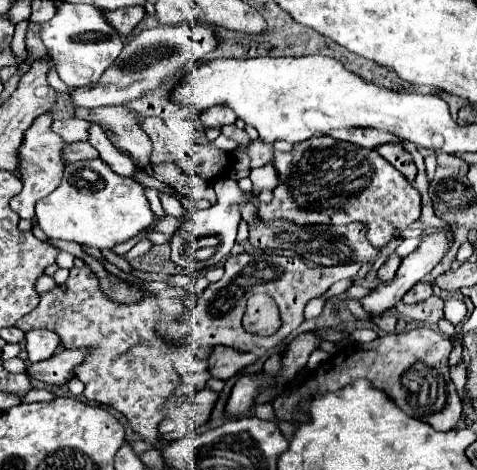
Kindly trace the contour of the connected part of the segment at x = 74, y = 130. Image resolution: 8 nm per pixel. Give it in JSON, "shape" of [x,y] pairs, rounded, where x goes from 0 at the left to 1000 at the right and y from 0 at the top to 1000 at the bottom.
{"shape":[[[134,253],[134,257],[117,257],[113,262],[113,279],[134,291],[143,304],[155,304],[155,300],[184,300],[189,283],[189,257],[176,257],[176,253]]]}

